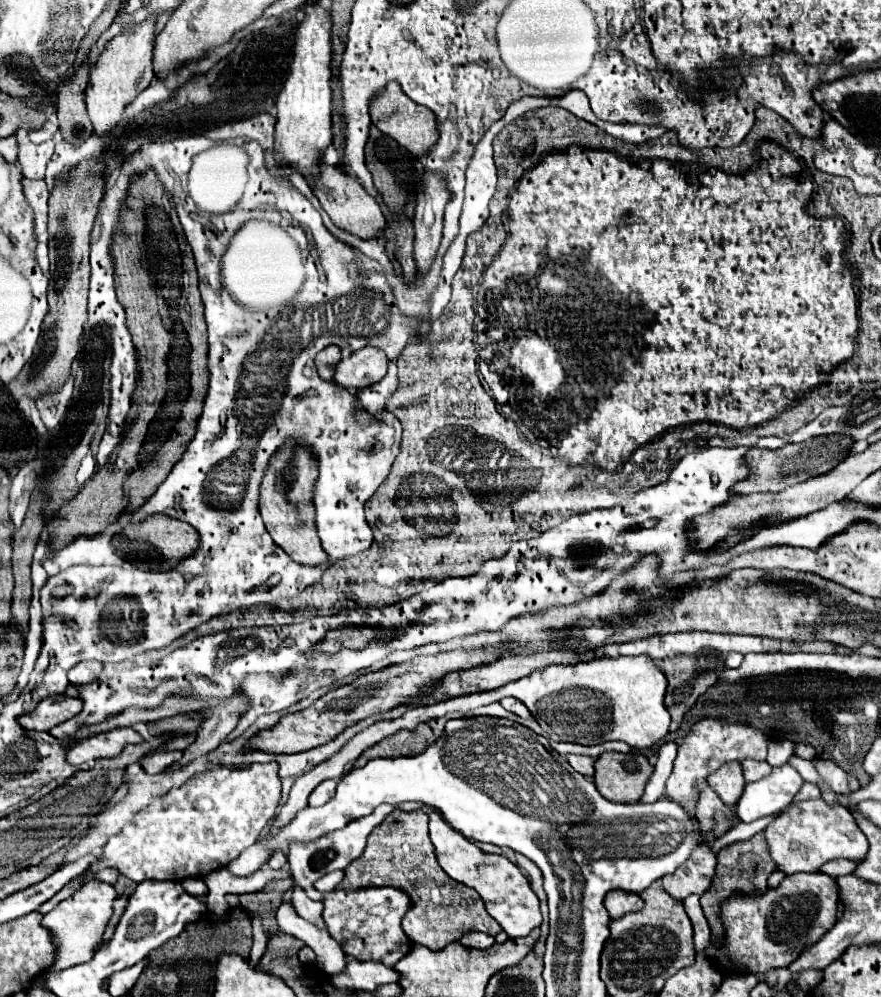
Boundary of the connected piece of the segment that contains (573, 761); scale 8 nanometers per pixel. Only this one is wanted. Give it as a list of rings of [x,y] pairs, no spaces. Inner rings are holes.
[[[567,754],[567,762],[585,778],[593,778],[593,764],[595,760],[591,756],[577,756],[577,754]]]

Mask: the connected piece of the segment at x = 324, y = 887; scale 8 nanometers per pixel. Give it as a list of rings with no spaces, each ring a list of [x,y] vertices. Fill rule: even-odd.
[[[343,870],[325,874],[323,878],[319,878],[319,880],[315,882],[315,888],[317,888],[319,892],[331,892],[331,890],[335,890],[335,886],[341,882],[341,878],[343,878]]]

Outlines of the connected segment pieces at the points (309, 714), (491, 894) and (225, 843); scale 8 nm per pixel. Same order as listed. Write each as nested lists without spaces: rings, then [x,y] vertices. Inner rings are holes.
[[[443,652],[437,656],[419,656],[411,662],[393,664],[379,672],[363,674],[357,680],[353,680],[351,684],[345,684],[337,690],[327,692],[309,708],[283,716],[273,728],[267,728],[267,730],[259,732],[257,736],[253,736],[245,748],[269,752],[269,754],[297,754],[297,752],[321,746],[321,744],[333,740],[345,728],[353,726],[355,722],[359,722],[367,716],[383,714],[383,712],[393,710],[399,704],[411,702],[411,698],[415,698],[415,694],[421,694],[423,690],[427,690],[427,686],[431,686],[431,682],[439,682],[439,678],[443,678],[443,674],[447,674],[451,670],[459,670],[459,668],[453,668],[453,664],[457,666],[459,662],[451,660],[451,652]]]
[[[435,810],[429,812],[429,838],[433,842],[437,862],[447,872],[447,876],[473,888],[481,896],[485,910],[501,924],[501,928],[511,938],[527,936],[533,928],[541,926],[539,898],[533,894],[527,876],[509,858],[479,850],[467,838],[463,838],[461,834],[455,834],[455,830],[451,830],[447,822],[443,822],[439,814],[435,814]]]
[[[277,762],[269,764],[251,764],[245,768],[227,768],[215,766],[213,770],[205,770],[199,776],[187,780],[181,788],[175,788],[139,810],[125,828],[111,836],[103,846],[103,852],[97,862],[93,862],[81,878],[85,880],[91,874],[97,874],[105,868],[115,868],[123,876],[131,878],[135,884],[153,878],[153,880],[183,880],[187,876],[207,876],[213,870],[225,868],[231,860],[235,860],[247,846],[255,844],[265,826],[275,818],[275,810],[281,798],[281,780],[277,776]]]

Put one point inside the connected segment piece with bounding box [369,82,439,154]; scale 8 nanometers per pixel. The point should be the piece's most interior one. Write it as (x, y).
(412, 126)

